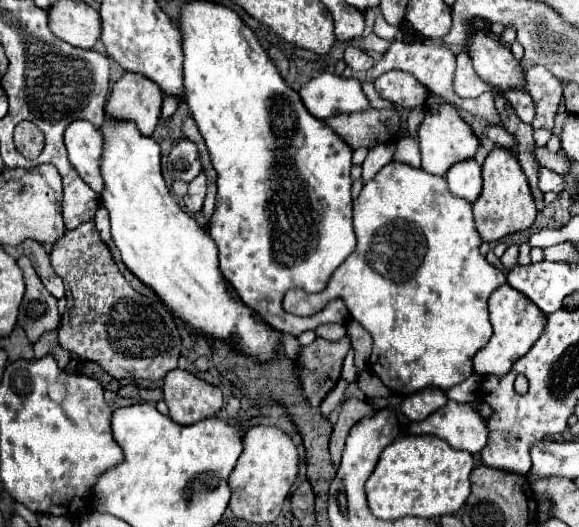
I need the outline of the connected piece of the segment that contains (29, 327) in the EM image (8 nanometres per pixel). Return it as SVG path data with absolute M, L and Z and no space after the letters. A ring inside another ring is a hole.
M21 256L17 264L23 270L25 278L25 296L19 306L17 322L25 330L29 342L37 342L43 332L59 328L61 318L57 312L57 298L53 298L49 290L45 290L27 256Z

